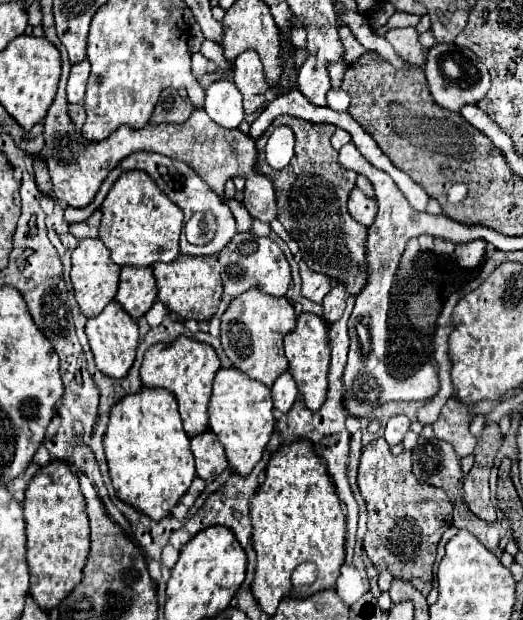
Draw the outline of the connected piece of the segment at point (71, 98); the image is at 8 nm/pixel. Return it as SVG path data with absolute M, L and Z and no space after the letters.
M82 60L82 62L72 66L70 78L68 78L68 86L66 86L68 102L76 102L78 104L78 102L84 100L88 76L90 76L90 62L88 60Z

